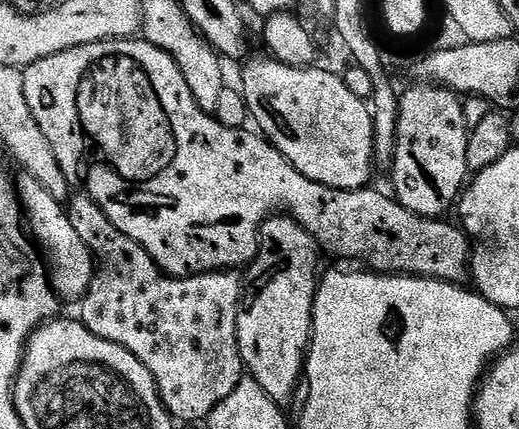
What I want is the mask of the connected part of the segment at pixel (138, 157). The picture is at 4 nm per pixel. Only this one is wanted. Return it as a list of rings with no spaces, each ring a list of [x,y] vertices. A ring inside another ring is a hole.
[[[118,38],[110,42],[95,42],[94,44],[82,44],[78,48],[70,48],[58,52],[54,56],[46,56],[42,60],[38,60],[34,64],[23,67],[24,72],[24,87],[26,88],[26,104],[30,104],[30,112],[34,112],[34,120],[38,120],[38,128],[42,128],[42,136],[46,136],[46,140],[50,140],[50,148],[54,148],[54,156],[58,156],[58,164],[62,164],[62,172],[66,172],[66,180],[73,187],[79,188],[83,193],[88,194],[93,198],[97,204],[102,208],[102,212],[106,212],[106,216],[111,220],[114,225],[126,236],[130,236],[130,240],[134,240],[140,247],[156,261],[157,266],[166,274],[171,274],[173,278],[189,278],[195,274],[209,274],[211,270],[236,270],[251,267],[255,262],[257,254],[260,253],[260,226],[267,220],[273,217],[277,212],[286,212],[287,217],[293,218],[298,224],[302,224],[302,228],[306,228],[314,237],[325,255],[333,254],[336,258],[353,258],[356,262],[365,262],[369,271],[381,274],[411,274],[417,278],[437,278],[443,282],[454,282],[457,284],[464,284],[470,278],[470,259],[472,257],[472,247],[470,239],[467,234],[459,225],[453,224],[451,226],[448,220],[441,220],[439,218],[423,218],[414,212],[410,212],[403,206],[402,203],[397,202],[395,197],[383,194],[380,190],[372,190],[373,188],[365,188],[363,190],[339,190],[338,188],[330,188],[326,184],[318,184],[314,180],[310,180],[306,176],[302,176],[302,172],[298,172],[298,168],[294,168],[290,162],[286,160],[286,156],[282,156],[282,152],[276,149],[271,142],[265,140],[259,133],[253,132],[251,129],[245,128],[243,130],[235,130],[234,128],[226,128],[222,125],[216,117],[208,114],[202,108],[198,108],[198,104],[194,100],[194,92],[190,92],[190,84],[186,84],[186,76],[182,76],[182,72],[178,68],[178,64],[174,64],[174,60],[166,52],[162,52],[154,44],[145,42],[143,40],[133,40],[132,38]]]

